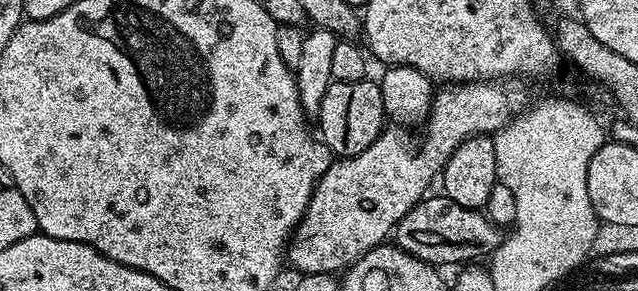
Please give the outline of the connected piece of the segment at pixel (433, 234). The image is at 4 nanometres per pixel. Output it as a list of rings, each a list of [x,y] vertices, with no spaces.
[[[437,194],[422,199],[398,222],[392,232],[392,239],[397,247],[425,263],[466,265],[477,260],[474,258],[481,251],[493,253],[501,245],[503,228],[497,227],[481,210],[464,209],[464,205],[456,205],[445,194]]]

